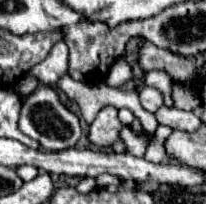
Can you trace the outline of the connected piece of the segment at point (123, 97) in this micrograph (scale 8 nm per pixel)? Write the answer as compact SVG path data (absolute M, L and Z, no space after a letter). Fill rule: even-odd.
M62 76L60 82L58 82L58 88L62 92L66 92L66 96L70 96L72 100L78 102L80 112L82 112L82 116L88 124L94 120L94 116L106 104L110 104L110 106L116 106L116 108L130 108L148 132L156 132L156 128L158 128L158 122L156 122L154 114L146 112L140 106L138 94L132 92L132 90L112 88L106 82L94 82L94 84L78 82L78 80L72 80L70 76Z

